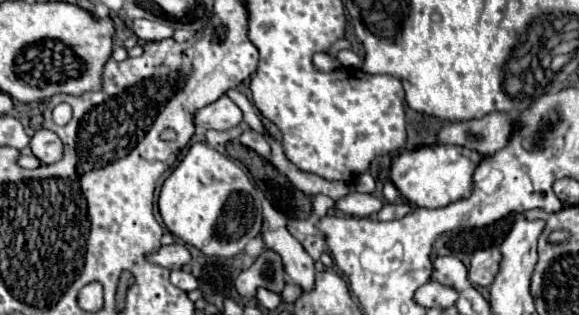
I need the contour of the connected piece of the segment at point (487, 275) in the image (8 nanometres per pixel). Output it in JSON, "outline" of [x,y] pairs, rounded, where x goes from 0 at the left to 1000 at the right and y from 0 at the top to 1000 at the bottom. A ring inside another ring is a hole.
{"outline":[[[860,781],[826,794],[815,813],[808,883],[822,908],[846,908],[853,895],[857,870],[864,863],[864,832],[867,832],[867,806],[864,806]]]}

